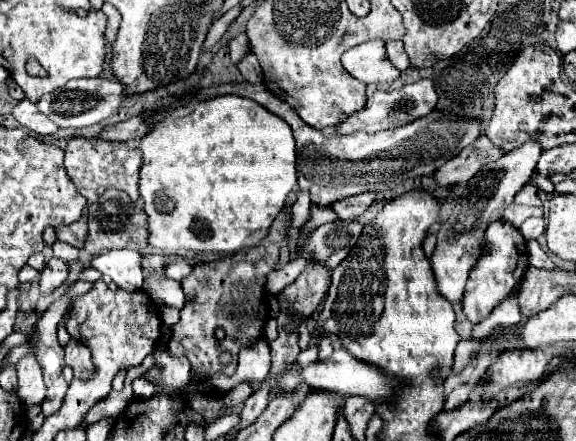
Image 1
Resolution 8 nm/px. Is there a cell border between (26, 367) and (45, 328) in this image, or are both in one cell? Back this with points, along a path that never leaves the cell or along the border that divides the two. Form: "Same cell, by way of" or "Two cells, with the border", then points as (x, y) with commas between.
Two cells, with the border (16, 364), (21, 358), (33, 355), (35, 360), (41, 365), (47, 387), (45, 400), (41, 402), (41, 405)

